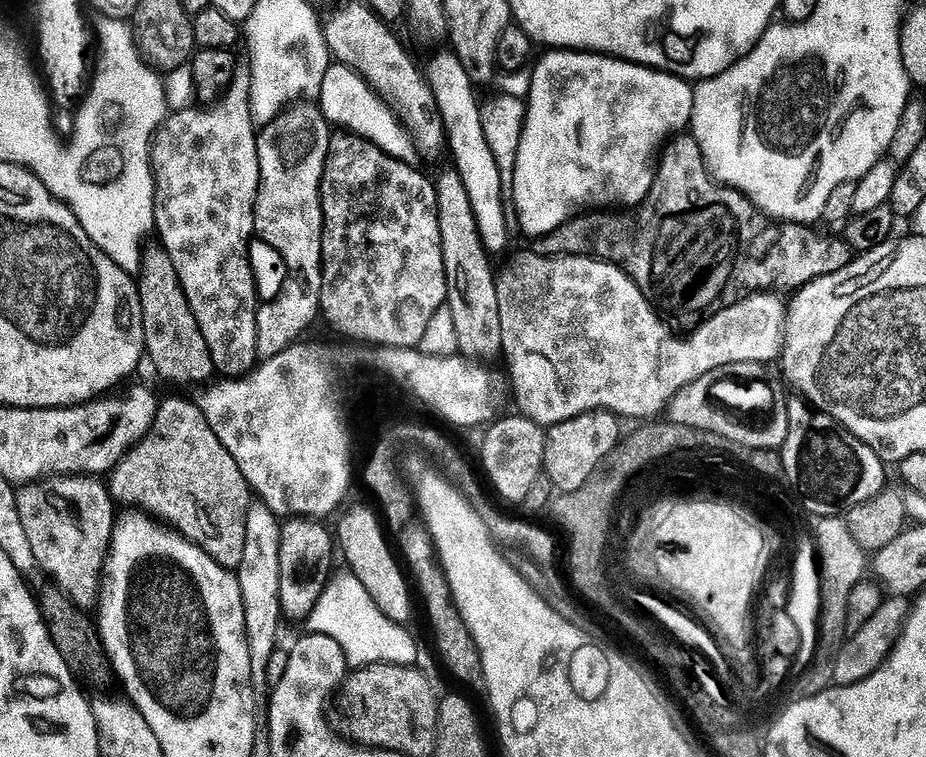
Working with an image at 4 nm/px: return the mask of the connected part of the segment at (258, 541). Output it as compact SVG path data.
M265 506L253 507L248 514L248 537L246 538L246 554L242 565L242 587L248 614L248 641L252 650L252 659L257 665L270 663L272 651L276 648L278 608L275 603L267 604L264 600L275 601L280 588L281 527L282 524L277 515Z

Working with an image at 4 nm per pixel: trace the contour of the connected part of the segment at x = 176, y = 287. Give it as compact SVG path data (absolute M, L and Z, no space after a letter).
M157 250L152 257L149 255L142 274L145 275L144 280L139 281L138 287L147 359L150 358L157 374L172 384L207 385L213 379L212 372L217 371L217 366L167 253Z

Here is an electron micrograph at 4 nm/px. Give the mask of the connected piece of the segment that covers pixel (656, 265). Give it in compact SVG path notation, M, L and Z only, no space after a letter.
M680 134L669 140L663 149L652 189L643 204L635 210L592 210L574 216L549 236L539 237L534 250L540 256L591 256L594 260L605 260L607 264L622 269L665 317L673 316L688 330L695 330L705 320L740 302L736 296L722 296L722 276L730 276L738 284L746 284L742 278L746 268L722 270L722 216L736 218L736 214L740 220L748 214L748 222L764 217L764 213L743 192L717 183L708 171L708 163L704 161L695 136Z

